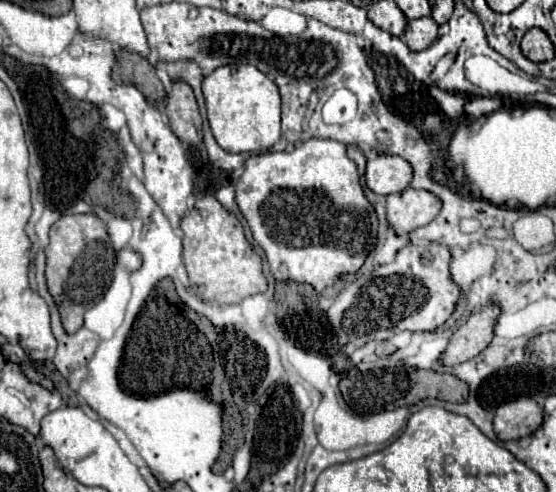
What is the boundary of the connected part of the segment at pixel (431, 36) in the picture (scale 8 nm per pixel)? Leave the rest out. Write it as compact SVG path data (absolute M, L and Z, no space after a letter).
M431 16L409 20L403 40L407 42L407 46L411 50L423 50L437 40L437 28L439 26L437 26L437 22L433 22Z

